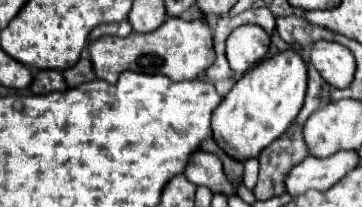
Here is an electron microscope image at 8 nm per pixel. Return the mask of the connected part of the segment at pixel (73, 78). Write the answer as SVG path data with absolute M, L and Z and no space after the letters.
M79 59L77 65L63 71L63 77L65 77L69 87L75 87L75 85L81 85L85 81L95 79L95 71L93 71L93 65L91 65L89 59Z

